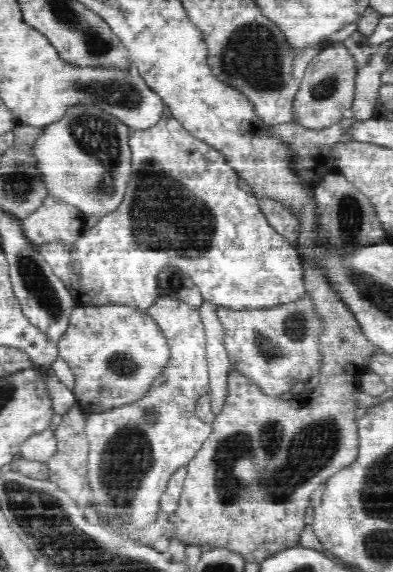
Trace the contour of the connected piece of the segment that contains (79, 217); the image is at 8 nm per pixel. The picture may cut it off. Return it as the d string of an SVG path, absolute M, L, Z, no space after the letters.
M49 193L38 210L19 220L21 233L33 246L59 242L74 255L88 215L63 198Z

